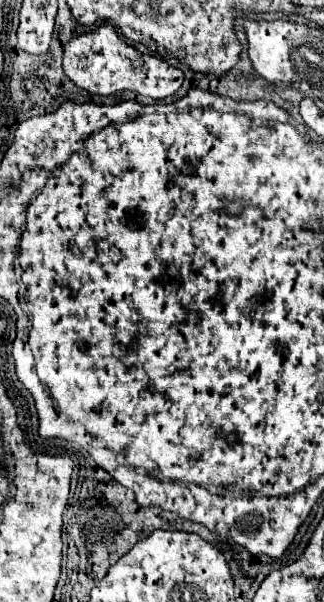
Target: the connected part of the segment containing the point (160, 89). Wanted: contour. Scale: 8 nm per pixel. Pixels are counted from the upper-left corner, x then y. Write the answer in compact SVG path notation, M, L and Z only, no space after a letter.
M101 25L91 33L83 33L65 45L63 53L65 75L81 89L93 95L113 95L117 91L137 91L151 99L165 99L179 91L183 85L183 71L167 65L165 61L143 55L119 39L111 25Z

